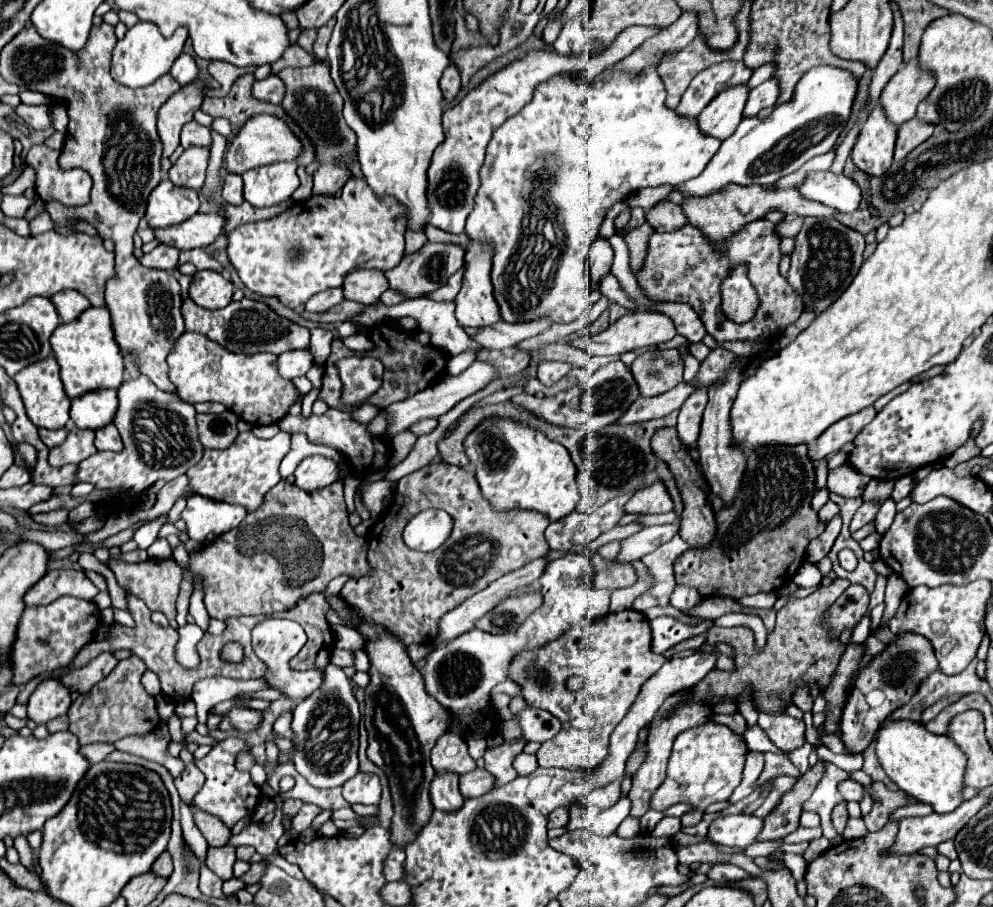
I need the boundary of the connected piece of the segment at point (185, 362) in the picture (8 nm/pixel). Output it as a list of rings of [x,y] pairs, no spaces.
[[[184,332],[174,340],[168,354],[170,380],[178,388],[178,396],[188,404],[198,402],[222,402],[238,418],[250,422],[252,426],[276,424],[280,422],[292,404],[300,398],[298,388],[292,380],[278,374],[278,356],[274,354],[234,354],[222,350],[218,344],[202,334]]]

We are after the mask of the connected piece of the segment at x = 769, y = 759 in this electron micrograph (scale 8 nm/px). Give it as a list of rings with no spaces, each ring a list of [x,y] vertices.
[[[764,752],[764,770],[760,774],[758,786],[772,776],[796,776],[798,778],[800,772],[794,768],[792,762],[780,762],[780,756],[776,756],[772,752]]]

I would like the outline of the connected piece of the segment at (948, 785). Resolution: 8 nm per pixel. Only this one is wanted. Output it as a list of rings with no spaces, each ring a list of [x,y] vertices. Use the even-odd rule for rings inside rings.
[[[888,720],[874,736],[876,758],[888,778],[906,794],[930,804],[936,812],[950,812],[962,802],[962,774],[966,756],[948,740],[948,736],[926,730],[922,722],[914,720]]]

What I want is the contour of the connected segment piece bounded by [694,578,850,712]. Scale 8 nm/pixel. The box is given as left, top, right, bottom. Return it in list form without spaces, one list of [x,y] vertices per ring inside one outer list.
[[[836,578],[830,586],[820,586],[806,598],[794,598],[788,600],[778,610],[778,620],[774,632],[768,636],[768,644],[764,652],[754,650],[754,634],[744,626],[738,628],[718,628],[712,626],[706,638],[706,644],[718,644],[728,642],[736,650],[736,672],[722,672],[712,670],[704,680],[700,680],[694,686],[694,692],[698,692],[698,700],[712,702],[718,698],[738,698],[738,694],[752,684],[754,686],[754,702],[756,706],[762,704],[762,708],[770,708],[770,712],[784,712],[784,704],[790,702],[792,692],[800,684],[820,682],[822,688],[826,688],[826,680],[830,680],[830,672],[838,666],[838,656],[842,654],[842,644],[838,640],[830,640],[826,632],[822,632],[820,616],[826,612],[828,604],[834,604],[834,600],[850,586],[848,580]]]

